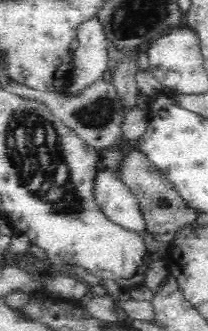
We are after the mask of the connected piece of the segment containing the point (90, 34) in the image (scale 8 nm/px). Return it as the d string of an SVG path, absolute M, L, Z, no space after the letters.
M97 16L81 23L78 27L77 40L79 40L79 48L72 55L71 72L63 87L63 94L67 94L67 96L80 96L90 85L103 80L105 71L109 70L109 42Z

